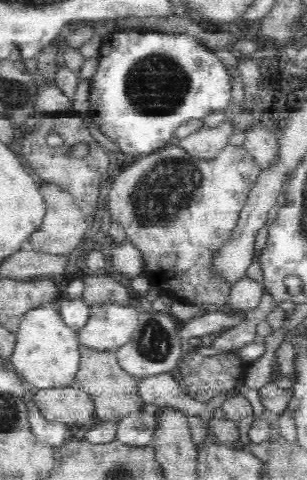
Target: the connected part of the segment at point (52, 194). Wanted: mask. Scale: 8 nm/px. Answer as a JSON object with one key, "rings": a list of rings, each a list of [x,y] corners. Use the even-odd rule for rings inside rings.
{"rings":[[[45,183],[45,186],[41,186],[41,196],[47,204],[47,212],[45,212],[43,226],[31,238],[32,250],[49,254],[76,255],[85,240],[88,229],[85,222],[86,214],[80,209],[75,195],[67,190],[61,190],[57,184]]]}

